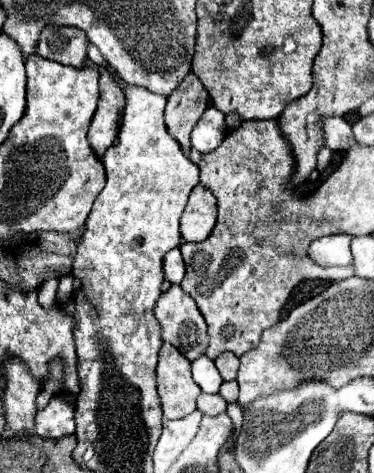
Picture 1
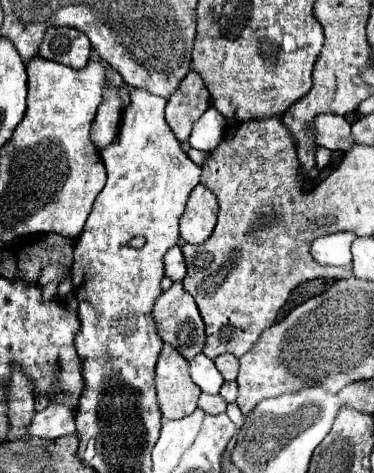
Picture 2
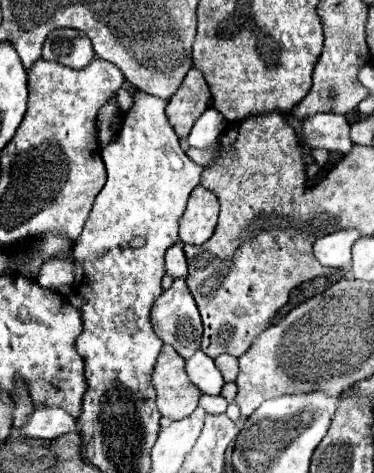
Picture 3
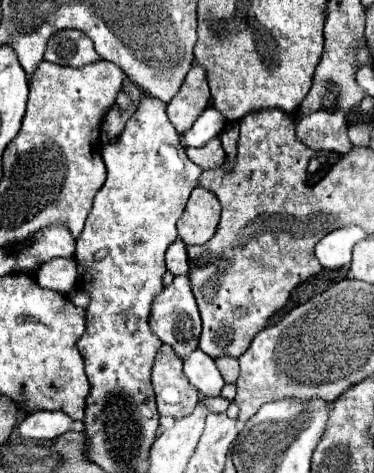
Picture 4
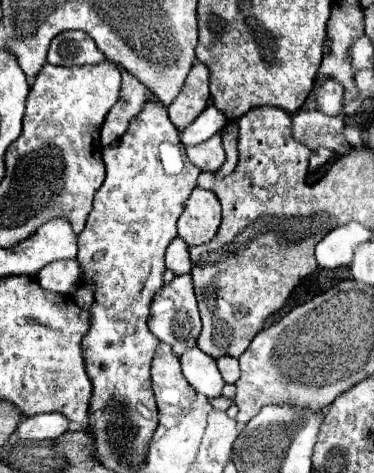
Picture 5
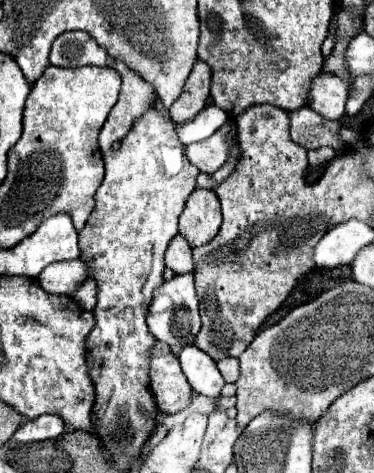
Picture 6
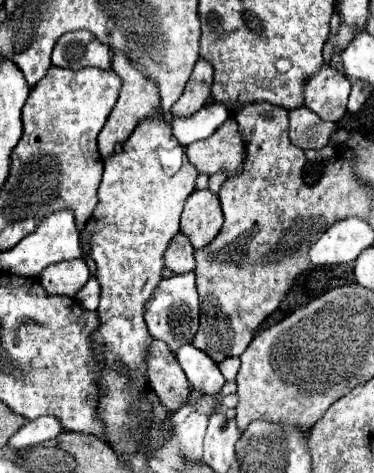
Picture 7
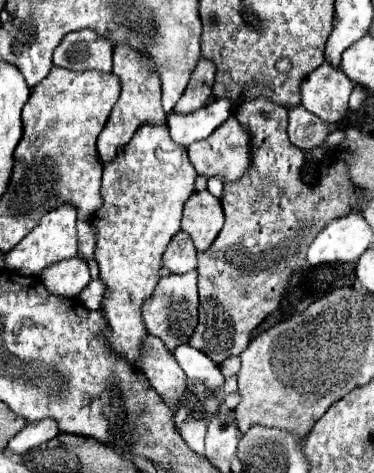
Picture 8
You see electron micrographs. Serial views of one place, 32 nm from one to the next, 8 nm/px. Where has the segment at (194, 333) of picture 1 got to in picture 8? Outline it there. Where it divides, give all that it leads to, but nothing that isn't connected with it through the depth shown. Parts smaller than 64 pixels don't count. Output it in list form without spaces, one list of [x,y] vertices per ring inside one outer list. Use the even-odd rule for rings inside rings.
[[[192,270],[188,274],[170,274],[156,284],[156,290],[142,304],[142,320],[148,334],[158,336],[168,350],[188,342],[196,324],[198,324],[198,272]]]

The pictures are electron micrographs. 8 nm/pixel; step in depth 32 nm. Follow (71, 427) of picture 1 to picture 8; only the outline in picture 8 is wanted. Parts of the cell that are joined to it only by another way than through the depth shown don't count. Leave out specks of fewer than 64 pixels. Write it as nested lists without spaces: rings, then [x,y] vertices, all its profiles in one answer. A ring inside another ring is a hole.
[[[46,418],[46,420],[40,420],[40,422],[30,422],[24,426],[24,430],[20,430],[10,442],[8,442],[8,448],[18,454],[18,456],[24,456],[28,454],[30,450],[38,448],[40,444],[46,444],[48,440],[56,438],[56,422],[52,418]]]

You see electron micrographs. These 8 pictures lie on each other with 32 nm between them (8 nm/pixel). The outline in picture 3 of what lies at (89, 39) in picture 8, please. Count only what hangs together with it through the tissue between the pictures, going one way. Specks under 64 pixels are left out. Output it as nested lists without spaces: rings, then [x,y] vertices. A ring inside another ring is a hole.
[[[60,28],[50,32],[50,36],[46,38],[42,58],[70,68],[84,68],[96,58],[96,54],[92,42],[84,32]]]

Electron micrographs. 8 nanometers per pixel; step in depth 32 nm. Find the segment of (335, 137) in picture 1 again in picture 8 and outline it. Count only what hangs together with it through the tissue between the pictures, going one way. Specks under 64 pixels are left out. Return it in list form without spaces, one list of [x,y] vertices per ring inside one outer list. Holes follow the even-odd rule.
[[[288,106],[288,116],[288,138],[302,150],[322,146],[330,134],[330,124],[324,124],[318,116],[312,116],[304,106]]]

